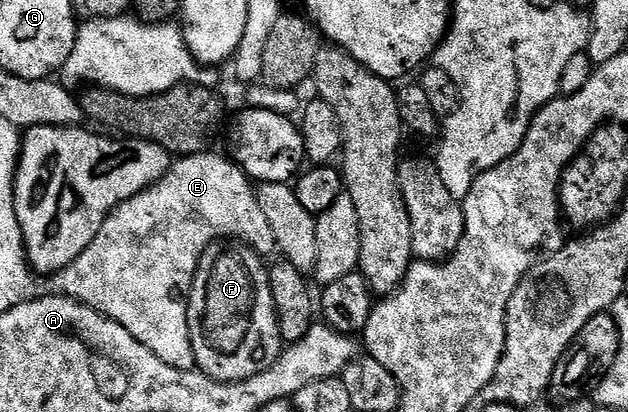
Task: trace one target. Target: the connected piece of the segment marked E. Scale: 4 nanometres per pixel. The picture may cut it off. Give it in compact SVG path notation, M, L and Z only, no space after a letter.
M212 150L181 156L169 167L167 174L154 186L134 198L122 202L102 222L102 230L94 234L94 242L78 254L70 266L50 275L37 274L32 280L32 292L20 296L20 304L46 296L69 296L96 312L116 320L146 350L158 354L166 366L195 369L196 359L188 329L188 294L196 281L196 271L204 252L211 244L231 238L256 249L261 257L275 253L276 242L270 222L259 206L257 189L235 159L215 156Z

